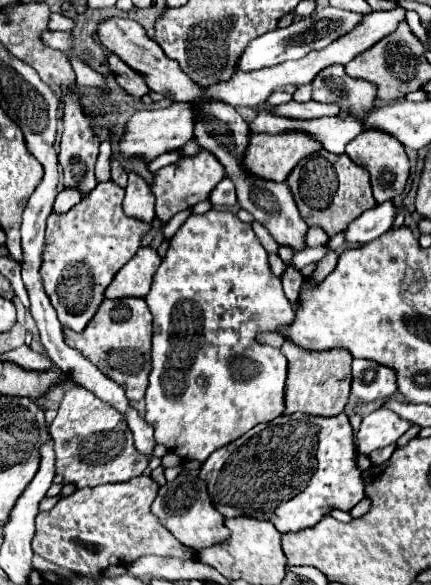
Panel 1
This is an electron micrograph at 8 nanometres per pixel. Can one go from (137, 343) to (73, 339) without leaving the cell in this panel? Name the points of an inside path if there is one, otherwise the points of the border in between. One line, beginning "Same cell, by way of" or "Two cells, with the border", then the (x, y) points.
Same cell, by way of (133, 332), (100, 343)

